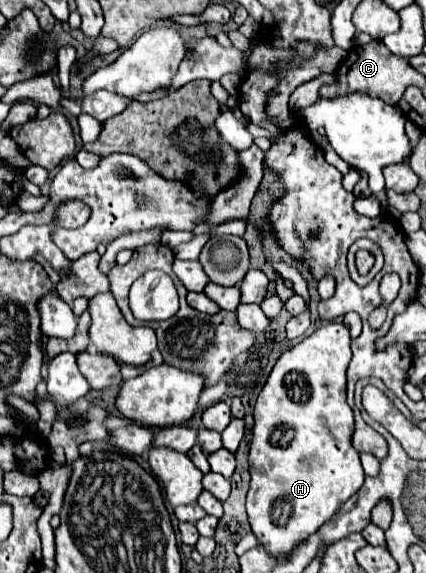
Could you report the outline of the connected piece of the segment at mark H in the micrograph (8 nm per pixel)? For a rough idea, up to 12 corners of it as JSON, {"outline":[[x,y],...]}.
{"outline":[[350,337],[284,351],[254,407],[252,533],[290,557],[360,489]]}

